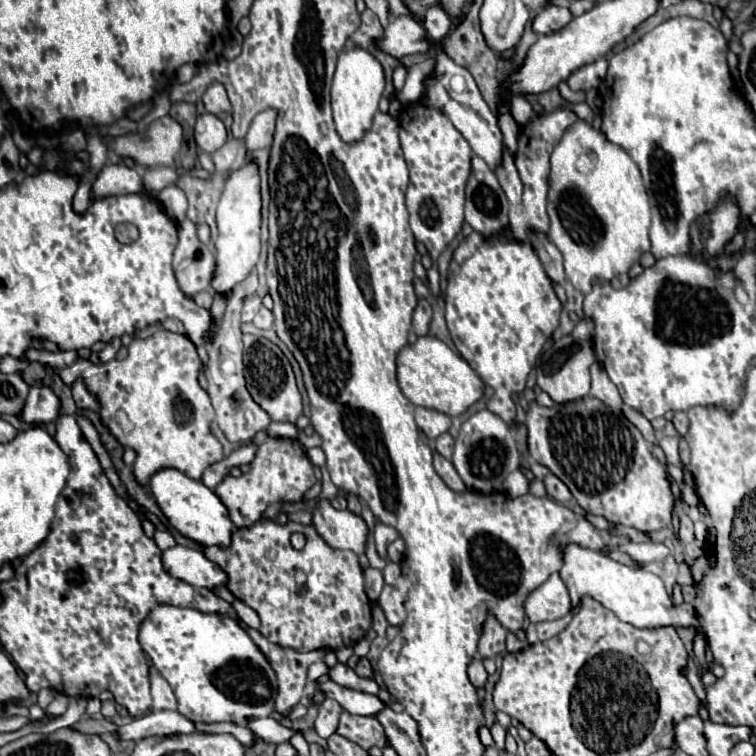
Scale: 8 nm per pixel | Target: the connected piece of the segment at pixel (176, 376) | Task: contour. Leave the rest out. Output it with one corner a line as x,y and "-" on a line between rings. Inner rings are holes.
157,330
149,338
135,338
129,344
129,356
125,360
109,360
97,366
97,364
91,364
89,360
77,358
77,362
63,368
59,376
69,386
75,382
77,376
85,380
89,392
101,404
103,424
123,446
131,446
137,452
133,472
137,482
147,486
147,480
161,468
177,468
185,476
199,480
207,466
223,460
223,448
211,432
215,410
209,402
207,392
197,382
199,366
201,366
201,360
197,356
195,344
187,336
175,334
169,330

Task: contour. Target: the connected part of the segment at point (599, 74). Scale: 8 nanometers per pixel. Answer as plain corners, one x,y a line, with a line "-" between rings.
601,58
595,64
587,64
583,68
579,68
577,72
573,72
567,80
571,90
589,90
599,86
599,82
605,78
607,72
607,60

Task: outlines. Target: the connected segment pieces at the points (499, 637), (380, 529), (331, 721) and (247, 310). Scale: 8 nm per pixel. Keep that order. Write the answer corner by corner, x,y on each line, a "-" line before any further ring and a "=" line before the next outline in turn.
493,614
487,616
483,622
481,638
479,638
479,654
483,658
495,658
497,654
505,652
505,634
507,630
497,622
=
377,520
373,534
375,534
375,544
377,544
379,556
381,556
381,558
387,558
387,546
389,546
393,540
399,538
399,532
397,532
395,528
391,528
391,526
387,526
387,524
383,524
383,522
=
325,698
319,706
319,716
315,720
315,732
321,736
321,738
329,738
331,734
335,734
337,730
337,724
339,724
339,716
341,716
341,706
331,700
331,698
=
257,294
249,296
245,302
243,302
243,310
241,310
241,320
243,322
251,322
253,316
259,312
261,308
261,298

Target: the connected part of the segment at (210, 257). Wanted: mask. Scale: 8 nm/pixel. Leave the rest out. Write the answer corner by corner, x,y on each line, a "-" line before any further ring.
183,220
179,224
179,244
173,252
173,272
181,290
187,296
193,296
211,286
215,272
215,254
199,242
195,224

